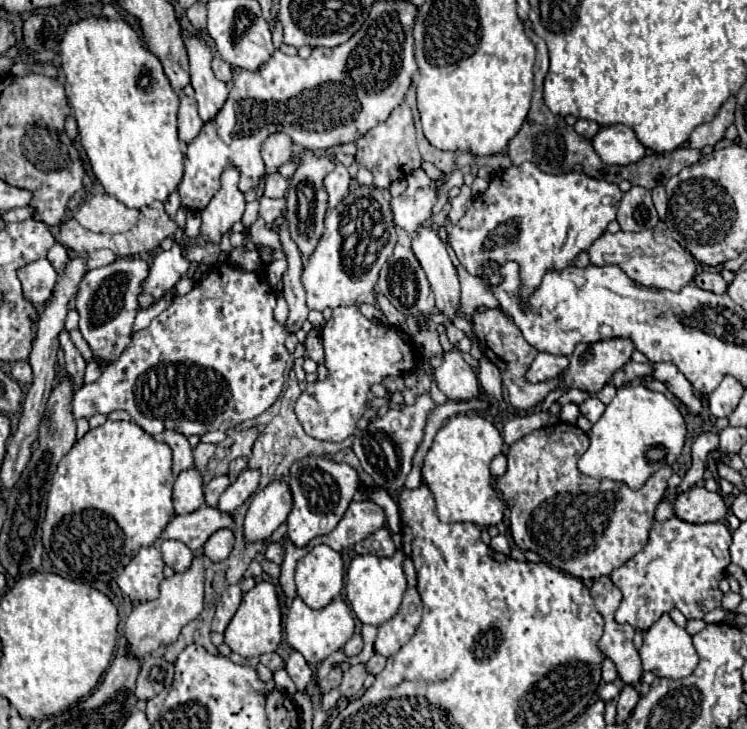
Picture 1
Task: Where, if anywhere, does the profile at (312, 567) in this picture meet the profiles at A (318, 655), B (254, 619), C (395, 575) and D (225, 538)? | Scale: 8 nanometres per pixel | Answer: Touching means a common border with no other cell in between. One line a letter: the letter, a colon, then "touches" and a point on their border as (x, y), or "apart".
A: touches (318, 608)
B: apart
C: touches (344, 582)
D: apart

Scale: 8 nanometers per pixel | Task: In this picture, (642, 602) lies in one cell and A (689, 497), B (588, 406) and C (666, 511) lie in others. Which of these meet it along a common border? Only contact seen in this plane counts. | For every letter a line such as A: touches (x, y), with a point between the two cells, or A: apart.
A: touches (696, 523)
B: apart
C: touches (664, 520)

